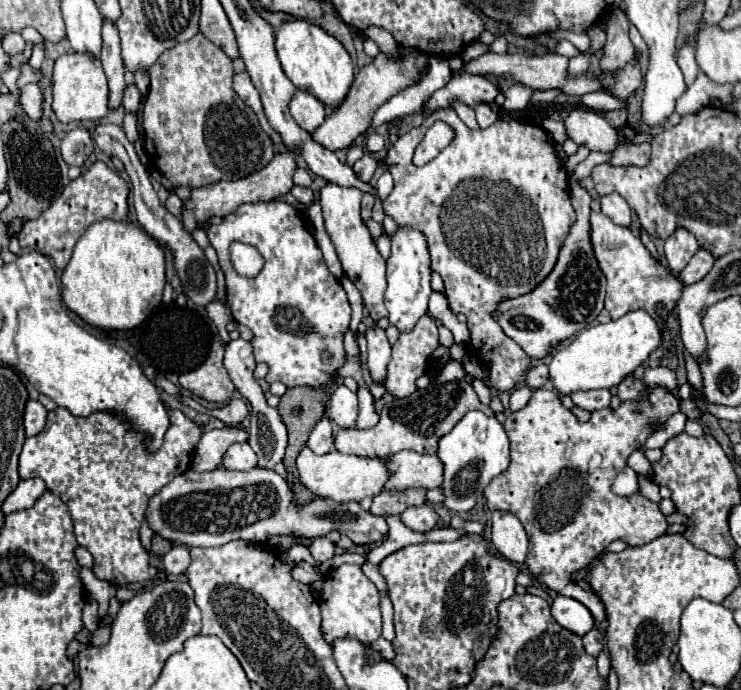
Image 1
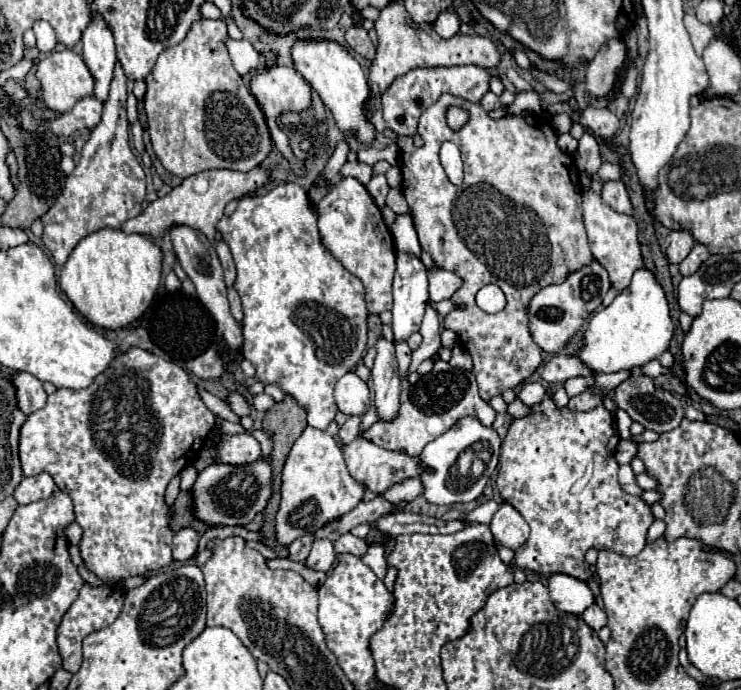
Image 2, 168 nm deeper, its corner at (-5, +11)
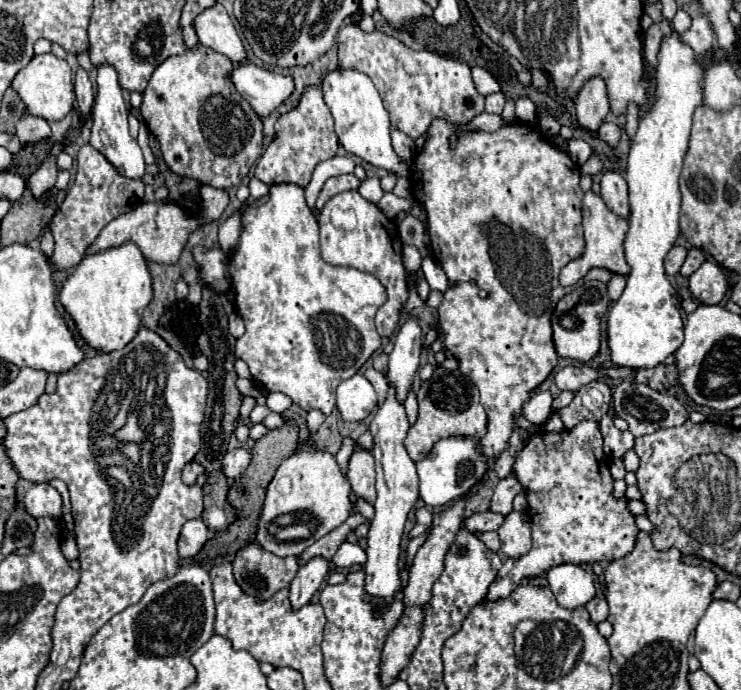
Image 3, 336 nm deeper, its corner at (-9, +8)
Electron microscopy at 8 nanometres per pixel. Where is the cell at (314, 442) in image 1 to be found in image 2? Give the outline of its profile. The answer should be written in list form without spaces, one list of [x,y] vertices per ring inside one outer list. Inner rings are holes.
[[[296,183],[278,185],[262,197],[242,197],[236,211],[218,221],[218,231],[230,247],[238,273],[234,289],[242,299],[244,311],[244,359],[256,367],[256,379],[260,383],[276,383],[286,395],[294,397],[306,411],[308,425],[326,429],[338,411],[334,401],[336,381],[348,371],[354,371],[368,349],[368,311],[362,281],[324,249],[308,193]]]

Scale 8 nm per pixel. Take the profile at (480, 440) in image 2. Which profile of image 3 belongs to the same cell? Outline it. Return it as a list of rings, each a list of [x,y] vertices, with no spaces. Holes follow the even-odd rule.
[[[450,436],[434,444],[430,454],[416,464],[420,478],[420,498],[436,508],[446,506],[460,496],[468,496],[470,490],[480,484],[488,472],[488,456],[480,450],[480,440],[472,436]]]

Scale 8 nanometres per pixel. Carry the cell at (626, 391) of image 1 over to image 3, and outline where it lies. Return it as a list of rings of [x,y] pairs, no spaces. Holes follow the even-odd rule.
[[[632,378],[622,380],[622,382],[614,388],[612,400],[614,400],[616,416],[620,416],[622,420],[628,422],[628,430],[630,430],[634,436],[654,434],[656,430],[662,430],[662,428],[676,428],[676,426],[682,426],[682,424],[688,420],[686,408],[684,408],[674,396],[660,394],[660,392],[652,390],[648,384],[638,384],[638,382],[634,382]]]

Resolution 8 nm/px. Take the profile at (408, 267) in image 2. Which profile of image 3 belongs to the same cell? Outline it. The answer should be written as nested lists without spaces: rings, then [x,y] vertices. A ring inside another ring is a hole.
[[[408,316],[396,334],[394,350],[390,354],[390,364],[386,372],[390,384],[396,386],[396,398],[400,402],[404,402],[406,392],[412,386],[414,374],[418,370],[420,342],[422,342],[420,320],[416,316]]]

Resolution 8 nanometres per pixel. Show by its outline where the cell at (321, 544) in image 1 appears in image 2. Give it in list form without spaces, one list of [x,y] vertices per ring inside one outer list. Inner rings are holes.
[[[318,539],[318,541],[314,541],[312,551],[304,563],[306,563],[306,567],[310,567],[314,571],[328,571],[332,567],[334,559],[336,559],[336,553],[334,553],[332,541]]]

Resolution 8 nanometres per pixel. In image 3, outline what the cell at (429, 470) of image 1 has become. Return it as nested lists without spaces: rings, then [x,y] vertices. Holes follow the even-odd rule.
[[[358,450],[350,456],[348,464],[348,480],[352,484],[352,490],[366,498],[368,502],[374,502],[374,482],[376,482],[376,472],[374,472],[374,460],[368,450]]]

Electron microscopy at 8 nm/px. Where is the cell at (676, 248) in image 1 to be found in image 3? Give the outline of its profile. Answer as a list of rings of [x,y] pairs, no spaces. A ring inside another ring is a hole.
[[[676,244],[676,246],[668,252],[668,256],[666,256],[666,260],[664,260],[666,274],[676,274],[676,272],[680,270],[680,266],[684,264],[686,254],[688,254],[688,248],[684,248],[684,246]]]

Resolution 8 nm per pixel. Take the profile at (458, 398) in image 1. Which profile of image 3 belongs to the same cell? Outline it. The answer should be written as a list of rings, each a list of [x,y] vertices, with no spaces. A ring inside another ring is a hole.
[[[436,366],[432,378],[422,382],[418,390],[418,404],[420,404],[418,420],[410,426],[408,436],[404,440],[408,456],[414,462],[420,462],[432,450],[432,446],[442,438],[448,438],[448,436],[482,438],[488,430],[488,424],[486,424],[488,414],[478,400],[478,388],[460,370],[450,372],[450,370],[444,370],[442,366]]]

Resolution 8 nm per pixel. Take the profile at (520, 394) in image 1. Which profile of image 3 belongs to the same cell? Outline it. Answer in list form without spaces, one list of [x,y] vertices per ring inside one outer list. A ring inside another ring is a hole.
[[[536,390],[524,402],[522,414],[532,424],[544,424],[552,412],[552,394],[548,390]]]

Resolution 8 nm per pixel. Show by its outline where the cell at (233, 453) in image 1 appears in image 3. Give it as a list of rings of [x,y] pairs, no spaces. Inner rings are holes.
[[[234,448],[230,452],[226,452],[224,460],[222,460],[222,472],[232,478],[232,480],[238,480],[244,476],[248,464],[252,460],[252,454],[248,448]]]

